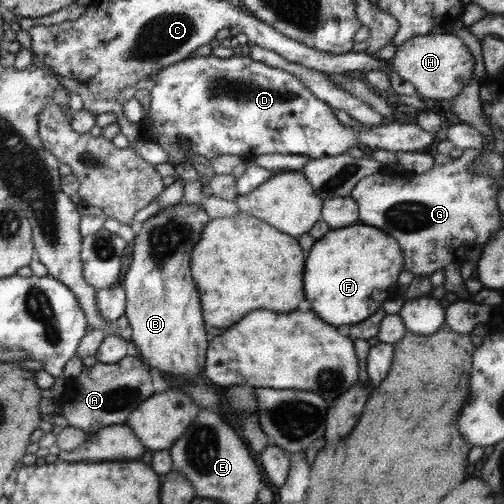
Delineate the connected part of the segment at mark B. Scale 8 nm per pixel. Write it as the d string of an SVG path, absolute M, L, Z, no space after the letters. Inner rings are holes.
M182 202L172 208L160 209L136 228L132 263L122 280L126 294L125 315L131 328L130 341L135 345L137 356L149 369L190 385L202 378L208 350L200 296L190 276L191 252L211 219L198 204Z

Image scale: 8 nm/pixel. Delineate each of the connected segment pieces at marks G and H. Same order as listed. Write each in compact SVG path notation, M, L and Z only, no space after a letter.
M468 149L457 159L452 158L450 163L435 162L434 167L424 174L409 173L409 176L396 178L378 172L362 178L350 192L350 197L359 203L359 222L382 228L394 236L407 257L408 270L415 276L431 276L452 262L458 266L464 266L466 262L477 262L485 245L503 228L496 199L499 185L488 176L470 174L467 170L479 153L479 150Z
M431 33L415 36L406 43L397 46L394 57L388 60L392 70L406 82L414 85L419 96L424 100L451 100L464 91L464 85L472 79L476 61L464 40L452 33Z

